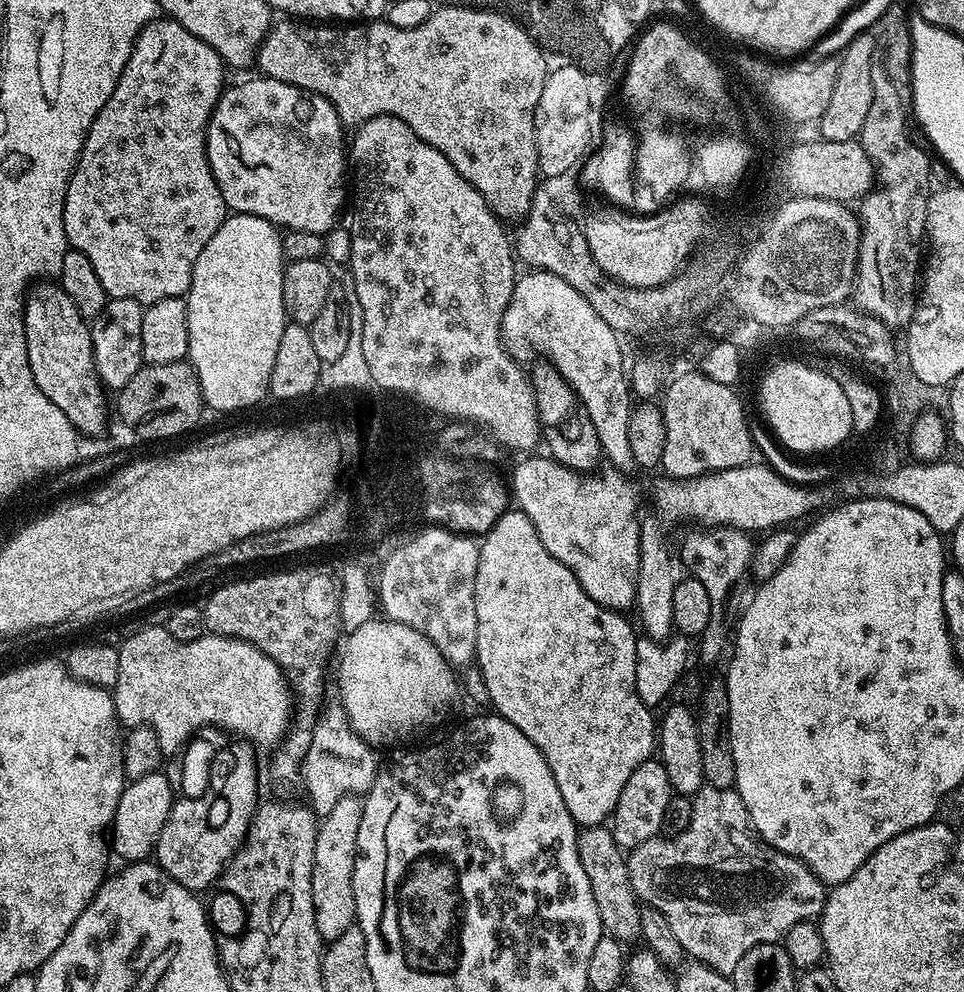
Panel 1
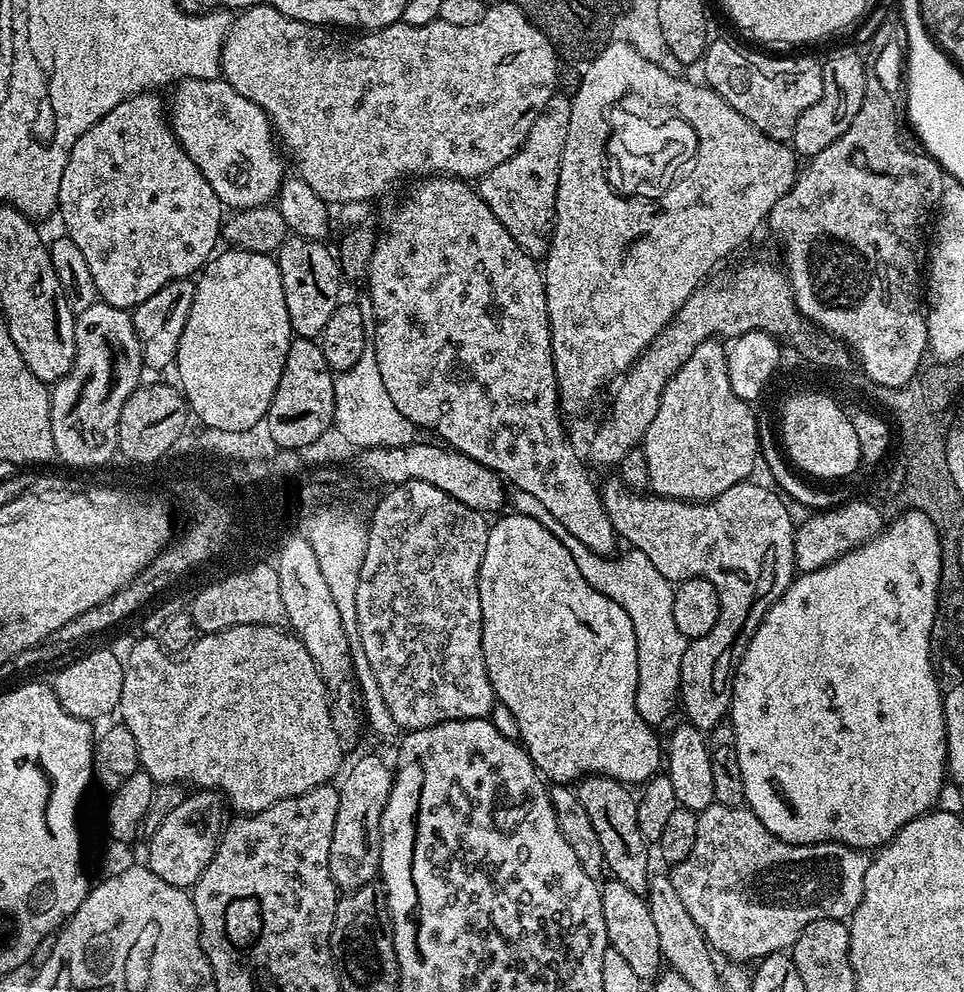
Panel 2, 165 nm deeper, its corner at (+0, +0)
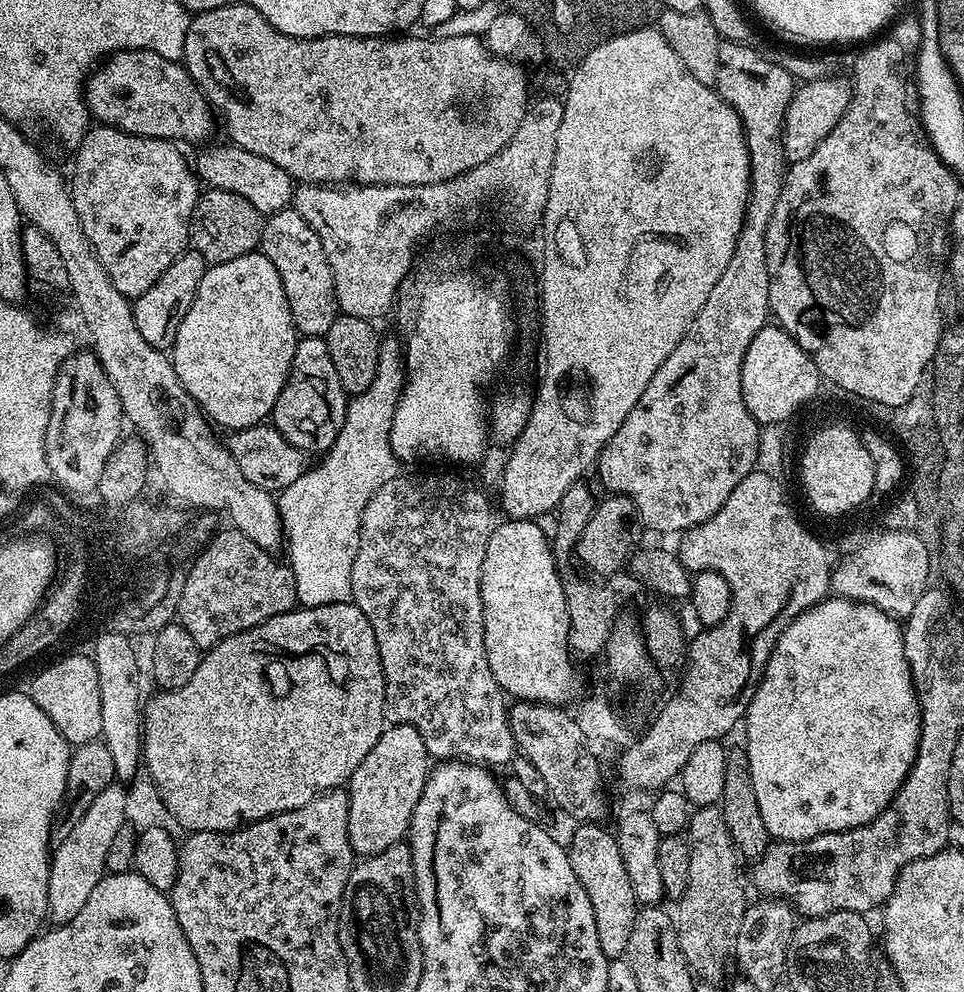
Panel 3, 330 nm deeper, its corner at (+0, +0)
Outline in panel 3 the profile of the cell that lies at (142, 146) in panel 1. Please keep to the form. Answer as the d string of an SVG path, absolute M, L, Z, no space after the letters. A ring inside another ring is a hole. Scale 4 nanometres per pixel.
M92 126L75 149L76 169L70 175L70 187L74 210L78 210L78 222L82 222L86 238L90 238L98 258L102 258L110 282L129 298L146 294L146 290L166 274L170 262L177 260L190 244L192 215L200 201L202 188L193 165L189 161L187 164L176 148L179 147L170 140L135 136L107 126Z

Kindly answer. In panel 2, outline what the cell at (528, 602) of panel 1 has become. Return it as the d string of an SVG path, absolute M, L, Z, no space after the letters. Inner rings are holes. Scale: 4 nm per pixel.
M501 515L501 520L489 527L486 554L482 554L478 578L482 602L482 650L495 699L510 709L510 714L514 714L514 722L518 722L520 731L519 743L532 759L532 764L541 777L547 778L553 785L568 786L589 774L608 776L625 786L643 785L661 771L662 740L656 737L657 729L643 720L638 706L635 705L635 692L638 690L638 642L635 641L634 625L626 611L622 610L622 606L594 590L594 587L582 578L582 573L574 564L569 551L562 546L562 542L558 542L558 538L554 538L554 534L550 534L550 530L546 530L546 526L542 526L542 522L529 516L511 515Z

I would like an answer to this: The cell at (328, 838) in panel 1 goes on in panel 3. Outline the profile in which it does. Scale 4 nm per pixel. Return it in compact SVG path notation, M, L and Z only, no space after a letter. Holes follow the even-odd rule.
M393 724L385 727L374 742L374 750L362 758L362 766L354 770L348 779L348 833L350 846L357 857L382 854L390 846L401 843L412 824L414 806L422 798L422 790L428 781L430 757L422 734L409 724Z

